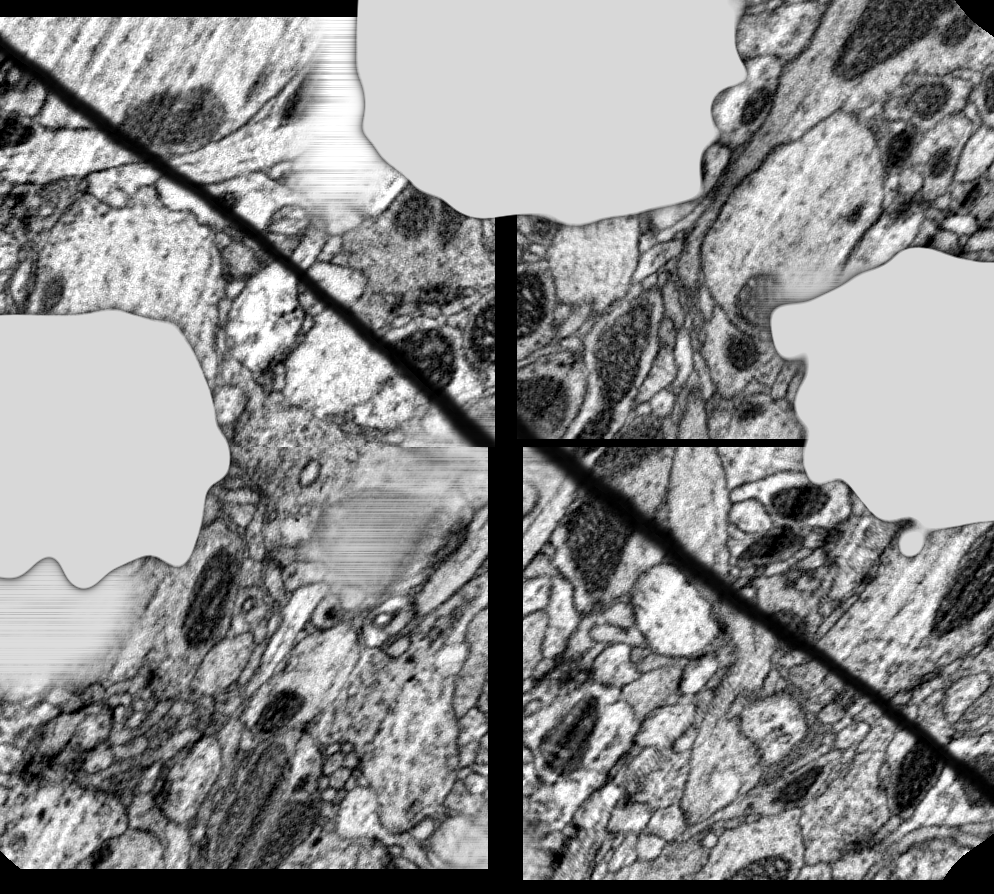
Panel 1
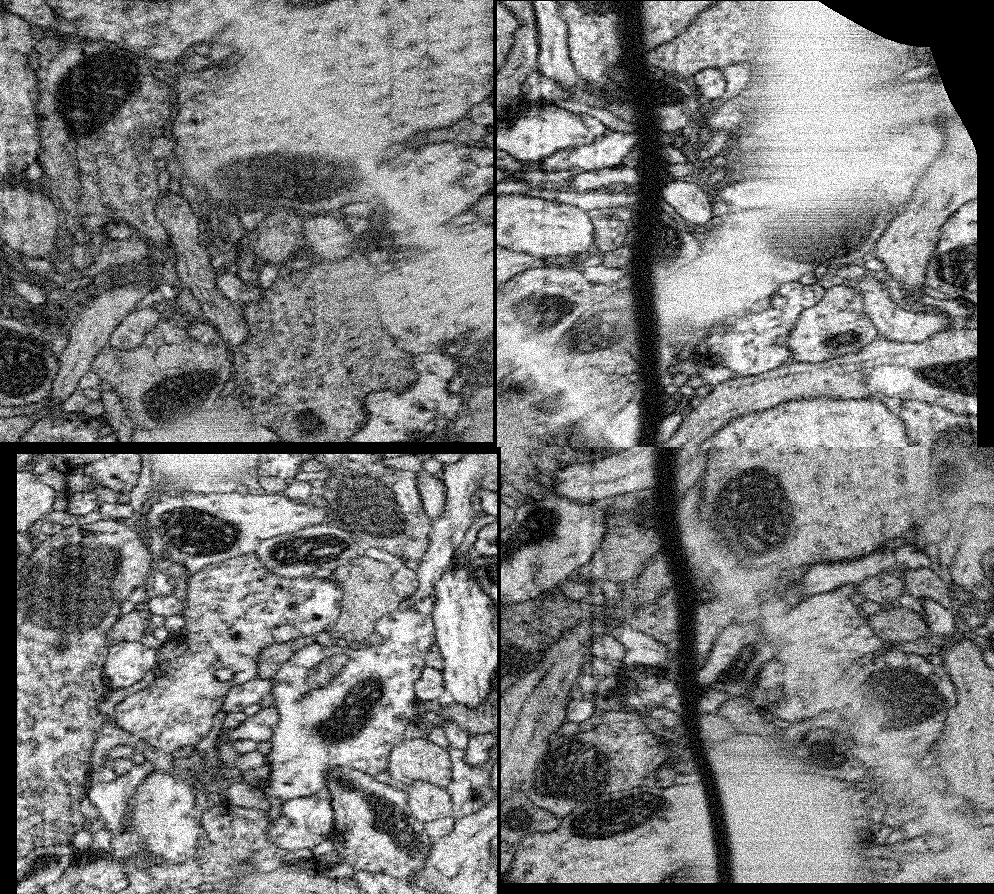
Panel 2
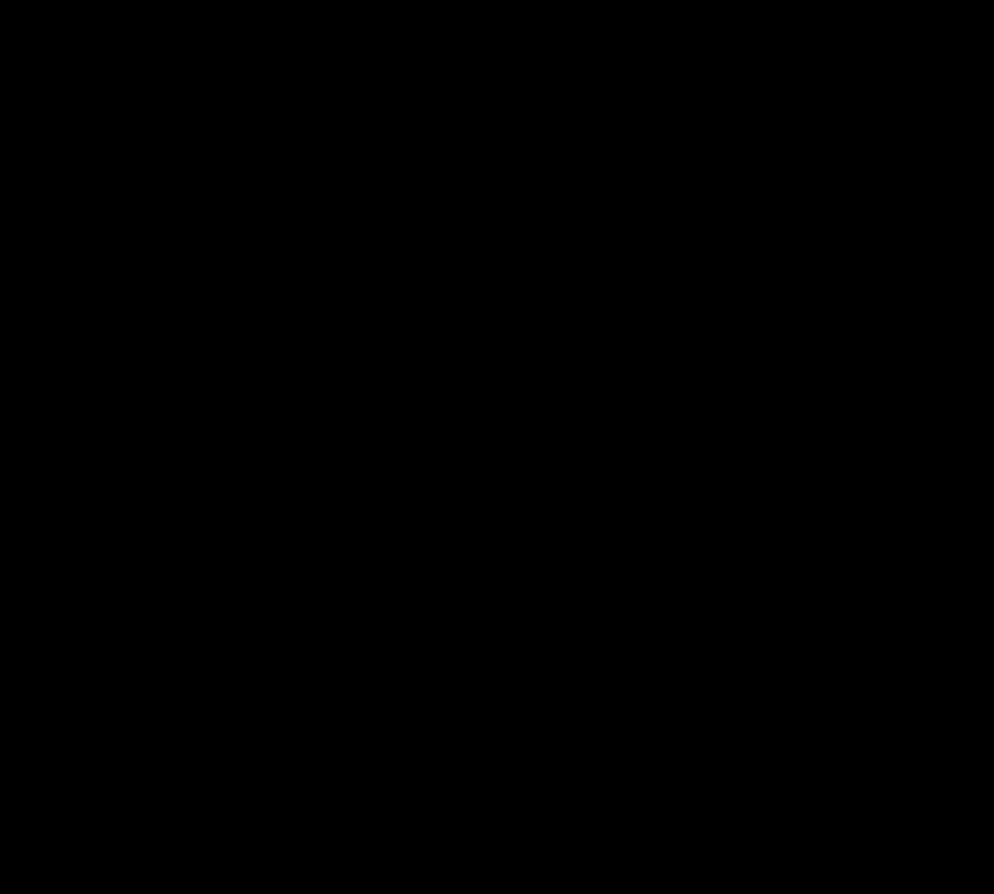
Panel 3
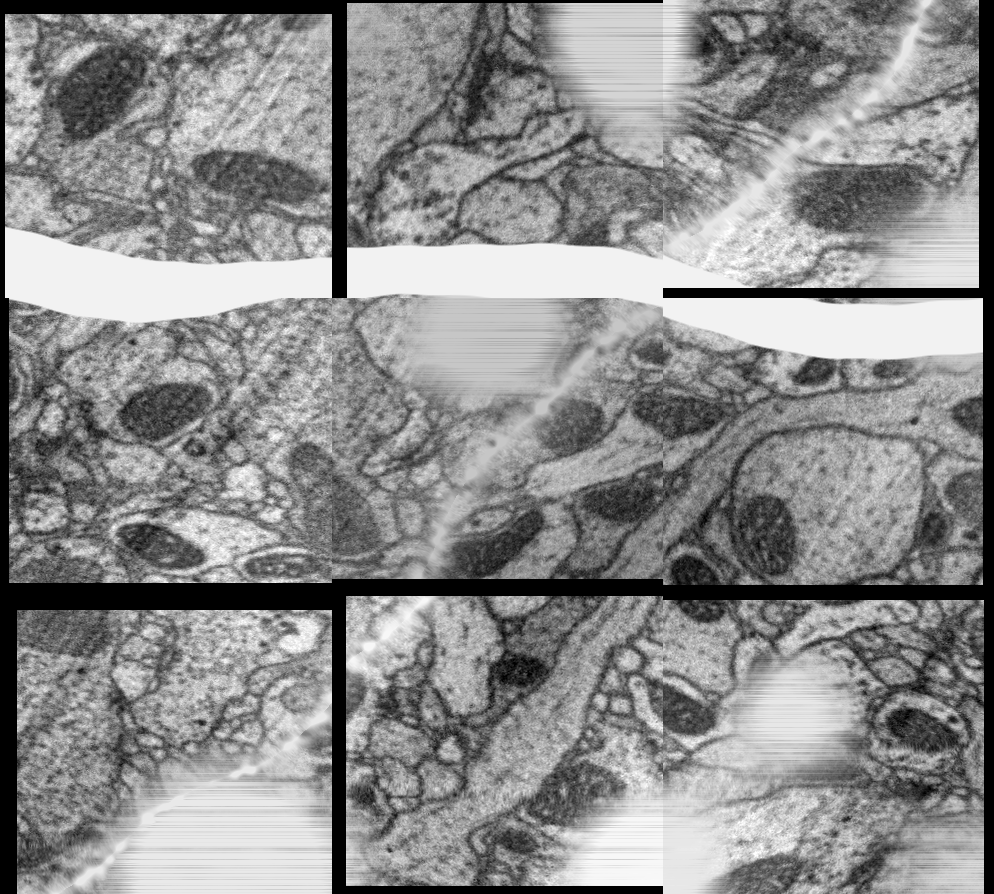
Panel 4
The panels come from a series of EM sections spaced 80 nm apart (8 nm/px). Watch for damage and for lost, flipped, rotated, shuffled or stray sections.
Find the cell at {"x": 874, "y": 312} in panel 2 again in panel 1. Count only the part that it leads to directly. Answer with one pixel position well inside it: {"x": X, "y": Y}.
{"x": 786, "y": 30}

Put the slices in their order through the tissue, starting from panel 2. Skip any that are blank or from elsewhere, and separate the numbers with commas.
2, 4, 1

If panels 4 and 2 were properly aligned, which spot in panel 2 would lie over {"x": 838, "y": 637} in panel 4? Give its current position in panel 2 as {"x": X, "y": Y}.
{"x": 835, "y": 592}

